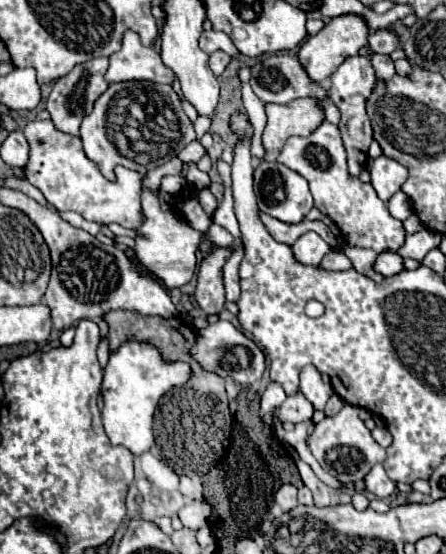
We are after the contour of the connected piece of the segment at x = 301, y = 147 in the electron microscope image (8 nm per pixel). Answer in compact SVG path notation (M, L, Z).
M323 119L323 123L309 137L291 137L281 149L277 161L309 181L315 207L335 221L347 243L369 247L377 253L383 253L385 249L397 249L403 243L403 223L389 215L385 203L377 197L369 183L361 183L359 179L349 177L347 155L337 125Z

